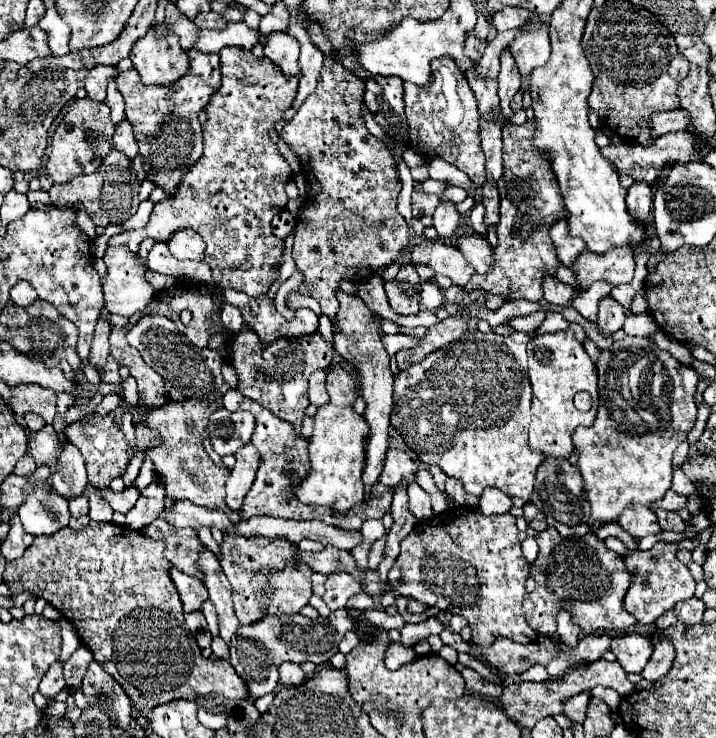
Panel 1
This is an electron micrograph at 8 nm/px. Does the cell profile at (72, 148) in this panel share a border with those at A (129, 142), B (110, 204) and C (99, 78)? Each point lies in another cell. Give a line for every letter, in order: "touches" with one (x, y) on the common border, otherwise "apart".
A: touches (112, 137)
B: touches (85, 173)
C: touches (95, 100)

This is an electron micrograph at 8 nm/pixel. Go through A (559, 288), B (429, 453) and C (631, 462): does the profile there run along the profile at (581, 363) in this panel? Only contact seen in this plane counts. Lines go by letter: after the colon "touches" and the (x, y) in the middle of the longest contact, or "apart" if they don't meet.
A: apart
B: touches (530, 401)
C: touches (596, 409)

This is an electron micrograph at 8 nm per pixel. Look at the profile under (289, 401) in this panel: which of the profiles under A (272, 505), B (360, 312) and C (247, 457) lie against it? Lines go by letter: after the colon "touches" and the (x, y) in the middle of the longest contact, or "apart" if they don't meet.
A: touches (272, 412)
B: touches (335, 349)
C: apart

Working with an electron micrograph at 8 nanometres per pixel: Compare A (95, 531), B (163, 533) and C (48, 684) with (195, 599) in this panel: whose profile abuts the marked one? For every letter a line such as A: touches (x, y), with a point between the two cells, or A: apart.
A: touches (176, 589)
B: touches (185, 572)
C: apart

